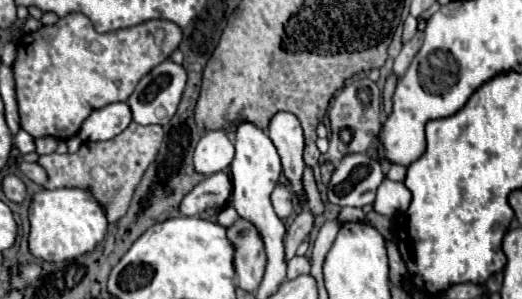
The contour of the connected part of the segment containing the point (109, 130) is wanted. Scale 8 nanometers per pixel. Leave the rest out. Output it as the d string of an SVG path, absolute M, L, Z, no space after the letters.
M115 102L95 110L81 126L79 138L89 140L111 140L131 124L131 108L125 102Z

